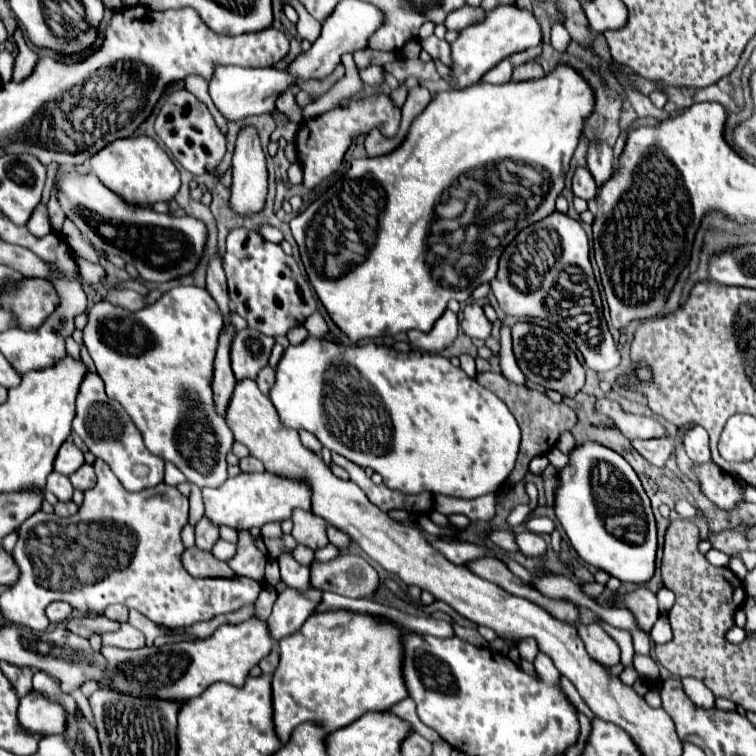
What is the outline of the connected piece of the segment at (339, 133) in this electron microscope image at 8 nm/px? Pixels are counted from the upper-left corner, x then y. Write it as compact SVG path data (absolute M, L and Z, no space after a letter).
M387 96L351 100L349 104L333 108L317 118L303 120L299 124L299 130L295 136L295 148L297 148L297 156L301 160L301 168L303 168L303 186L313 190L327 176L331 176L339 168L343 154L347 152L347 148L355 136L367 134L375 126L385 136L395 136L399 130L399 120L401 120L401 112L393 106L393 102Z

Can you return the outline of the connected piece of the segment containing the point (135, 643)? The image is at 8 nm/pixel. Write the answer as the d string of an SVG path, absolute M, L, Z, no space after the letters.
M127 622L121 624L117 632L103 634L103 646L119 646L119 648L143 648L145 636L137 628L129 626Z

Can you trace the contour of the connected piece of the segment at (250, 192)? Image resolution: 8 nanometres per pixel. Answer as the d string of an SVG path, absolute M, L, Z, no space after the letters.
M245 126L239 130L233 152L233 184L231 206L239 214L259 212L267 194L265 154L259 142L259 130Z

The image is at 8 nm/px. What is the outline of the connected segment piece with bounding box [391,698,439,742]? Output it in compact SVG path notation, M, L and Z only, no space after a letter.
M403 698L403 700L397 702L395 706L391 706L391 712L393 712L395 716L399 716L401 720L405 718L405 720L413 726L413 730L417 730L417 734L429 738L431 742L435 742L435 740L439 738L439 734L437 734L435 730L431 730L429 726L425 726L425 724L419 720L419 716L417 716L417 712L415 712L415 702L413 702L411 698Z

